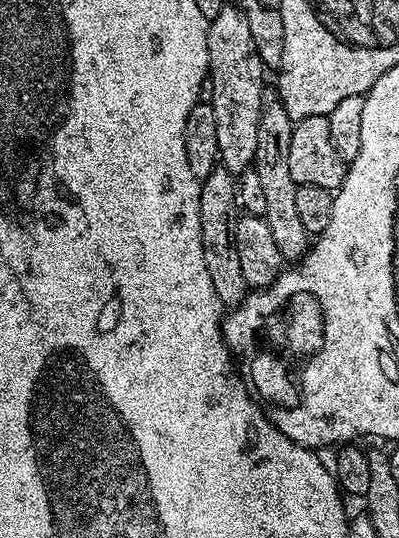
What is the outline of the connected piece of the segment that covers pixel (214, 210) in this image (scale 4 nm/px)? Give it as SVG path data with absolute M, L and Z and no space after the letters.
M218 164L201 183L199 196L199 224L203 240L203 260L207 260L207 272L211 272L211 284L219 296L222 307L237 306L247 293L243 280L243 268L239 265L239 252L235 252L233 228L239 214L237 201L238 179L231 171Z

